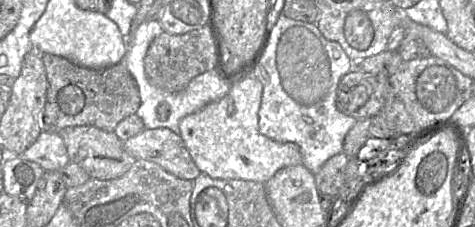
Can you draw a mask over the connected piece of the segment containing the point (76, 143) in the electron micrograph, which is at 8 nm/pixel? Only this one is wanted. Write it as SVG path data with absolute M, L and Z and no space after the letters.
M93 126L68 127L59 132L67 148L70 162L78 164L90 176L100 180L116 179L123 176L136 162L114 132Z

